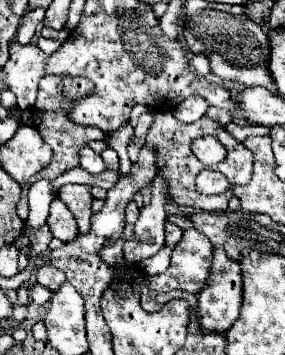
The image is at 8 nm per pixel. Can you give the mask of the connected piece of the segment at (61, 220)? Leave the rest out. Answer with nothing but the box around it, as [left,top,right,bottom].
[47,199,77,243]

